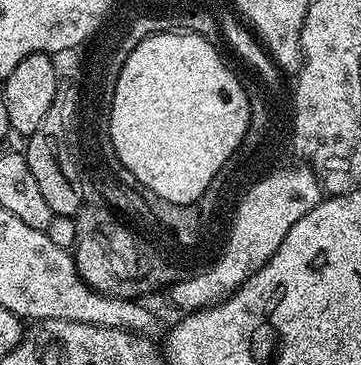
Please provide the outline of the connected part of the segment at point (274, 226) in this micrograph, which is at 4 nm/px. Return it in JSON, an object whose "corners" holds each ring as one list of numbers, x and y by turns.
{"corners":[[282,168,269,172,272,174,261,181,253,180,247,189,239,194,240,202,236,205,232,225,229,224,226,229,233,239,232,245,228,245,228,253,224,253,224,265,220,265,220,269,216,269,212,277,200,277,200,281,188,281,188,285,178,282,171,286,172,301,180,311,207,308,241,289,271,259,274,251,282,247,282,239,286,239,290,227,294,227,294,223,298,223,298,219,302,219,306,211,310,211,321,201,320,180,311,169]]}

